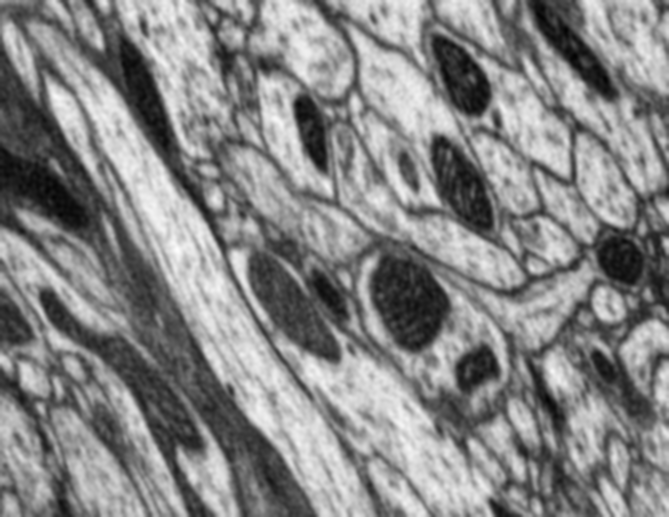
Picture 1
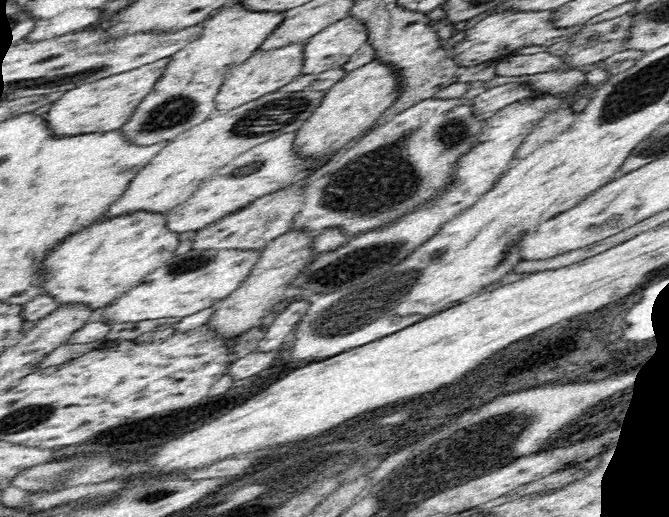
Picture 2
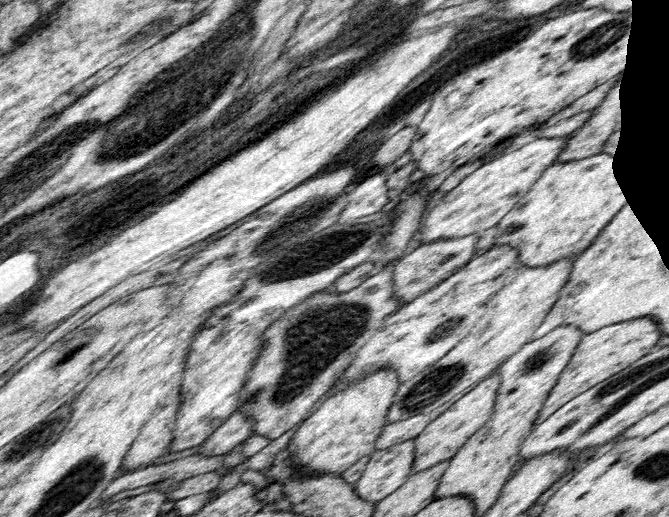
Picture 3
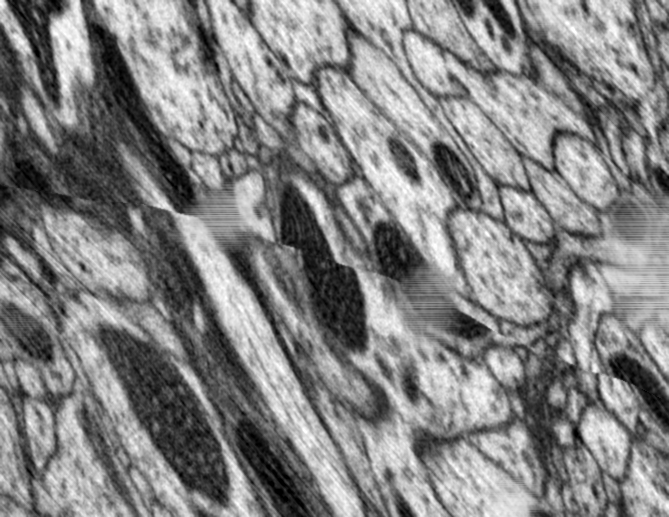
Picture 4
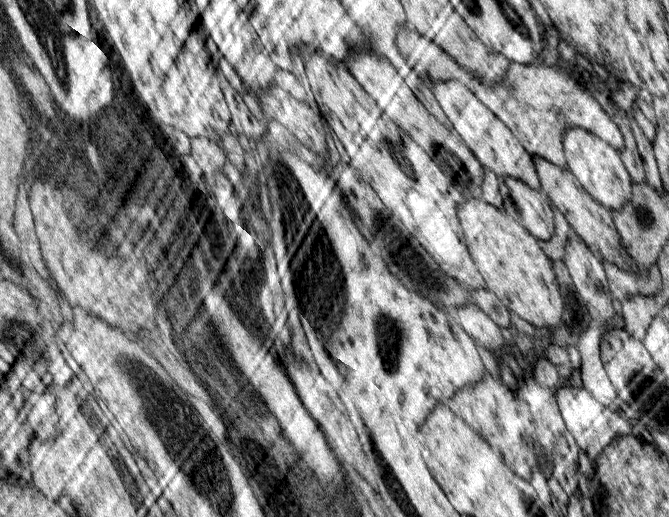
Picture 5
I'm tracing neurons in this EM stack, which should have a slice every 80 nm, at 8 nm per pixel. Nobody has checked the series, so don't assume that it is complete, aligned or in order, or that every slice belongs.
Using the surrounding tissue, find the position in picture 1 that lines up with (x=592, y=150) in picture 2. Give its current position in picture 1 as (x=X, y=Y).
(x=475, y=509)

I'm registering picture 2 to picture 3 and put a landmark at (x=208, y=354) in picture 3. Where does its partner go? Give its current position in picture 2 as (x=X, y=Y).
(x=483, y=178)

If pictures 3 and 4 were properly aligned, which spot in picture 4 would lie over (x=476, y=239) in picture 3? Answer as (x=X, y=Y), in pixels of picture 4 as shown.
(x=312, y=107)

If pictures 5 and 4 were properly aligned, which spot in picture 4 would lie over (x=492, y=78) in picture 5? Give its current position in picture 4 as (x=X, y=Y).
(x=484, y=81)

